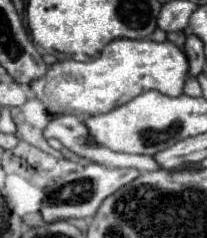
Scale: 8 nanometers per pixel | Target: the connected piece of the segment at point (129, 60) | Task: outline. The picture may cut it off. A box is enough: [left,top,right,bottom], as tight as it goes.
[30,39,188,115]

